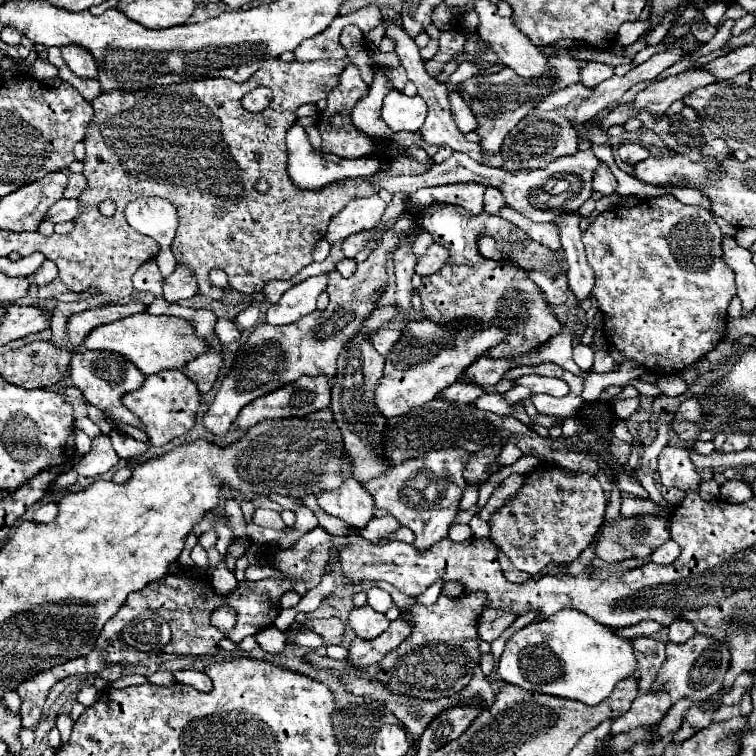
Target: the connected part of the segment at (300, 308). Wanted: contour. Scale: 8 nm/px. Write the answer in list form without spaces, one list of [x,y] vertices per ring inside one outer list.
[[[326,275],[310,277],[292,289],[288,289],[282,299],[266,311],[266,321],[272,325],[288,325],[316,309],[318,295],[326,289]]]

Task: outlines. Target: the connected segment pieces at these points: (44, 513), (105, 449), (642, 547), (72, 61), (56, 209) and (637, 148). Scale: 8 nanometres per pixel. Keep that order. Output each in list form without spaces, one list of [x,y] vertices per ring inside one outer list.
[[[50,501],[50,503],[44,503],[44,505],[40,505],[36,509],[34,521],[38,521],[38,523],[50,523],[50,521],[56,519],[56,515],[58,515],[58,503]]]
[[[100,435],[98,439],[92,441],[92,451],[84,455],[80,465],[76,465],[76,471],[82,477],[96,477],[96,475],[110,471],[118,461],[120,461],[120,457],[112,449],[110,439]]]
[[[632,517],[606,523],[596,539],[596,555],[608,563],[646,557],[670,539],[670,521],[662,517]]]
[[[66,45],[62,49],[62,57],[64,57],[66,65],[78,77],[86,77],[86,79],[94,79],[96,77],[96,61],[86,49],[80,49],[78,45]]]
[[[60,199],[56,205],[52,205],[52,211],[48,211],[48,217],[40,223],[38,231],[42,235],[52,235],[52,227],[60,221],[72,221],[80,215],[80,199]]]
[[[622,143],[618,147],[618,155],[620,155],[620,159],[624,163],[634,165],[634,163],[638,163],[638,161],[642,161],[642,159],[648,157],[648,149],[642,147],[642,145],[638,145],[638,143]]]

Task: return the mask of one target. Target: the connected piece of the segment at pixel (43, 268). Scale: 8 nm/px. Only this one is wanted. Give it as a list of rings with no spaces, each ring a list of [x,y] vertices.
[[[46,259],[46,261],[40,265],[40,269],[32,275],[32,283],[34,283],[34,285],[48,285],[48,283],[52,283],[56,277],[58,277],[56,265]]]

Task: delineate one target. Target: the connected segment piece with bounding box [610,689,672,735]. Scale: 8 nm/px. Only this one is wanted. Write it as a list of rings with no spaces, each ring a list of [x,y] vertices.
[[[652,691],[648,695],[640,695],[634,699],[632,707],[622,715],[612,721],[610,733],[622,733],[622,731],[632,731],[638,725],[656,725],[668,707],[672,705],[672,699],[668,697],[668,691]]]

